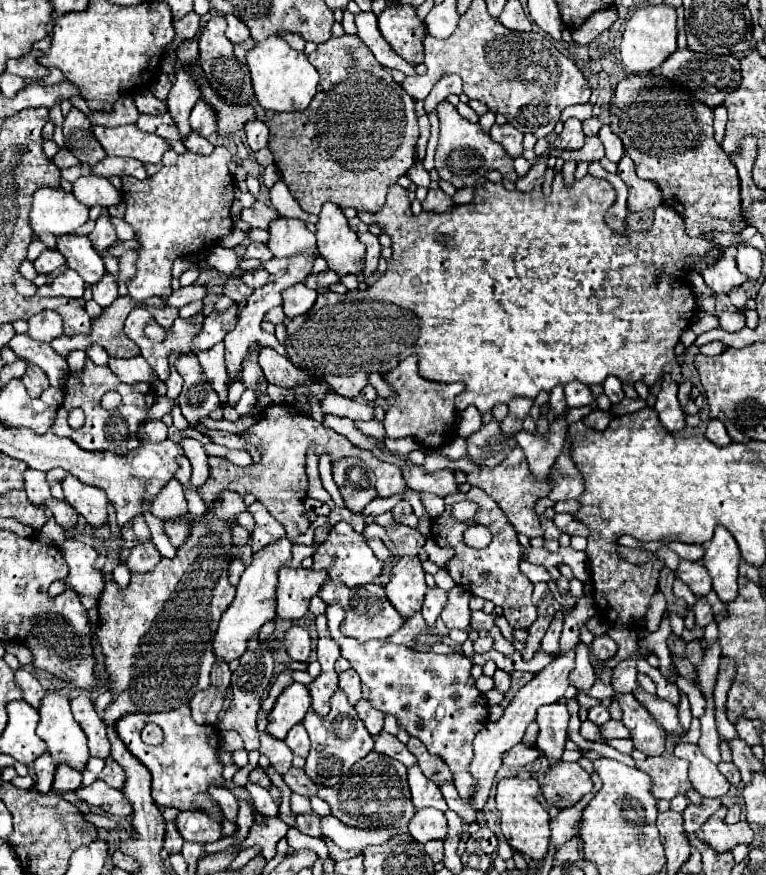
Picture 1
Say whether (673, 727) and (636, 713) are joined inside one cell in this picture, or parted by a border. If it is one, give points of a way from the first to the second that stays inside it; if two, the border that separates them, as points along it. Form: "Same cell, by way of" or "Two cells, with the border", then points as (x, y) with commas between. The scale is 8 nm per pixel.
Two cells, with the border (633, 693), (636, 700), (639, 700), (640, 704), (646, 707), (646, 710), (657, 720), (657, 723), (661, 724), (661, 727), (664, 728), (667, 734)

